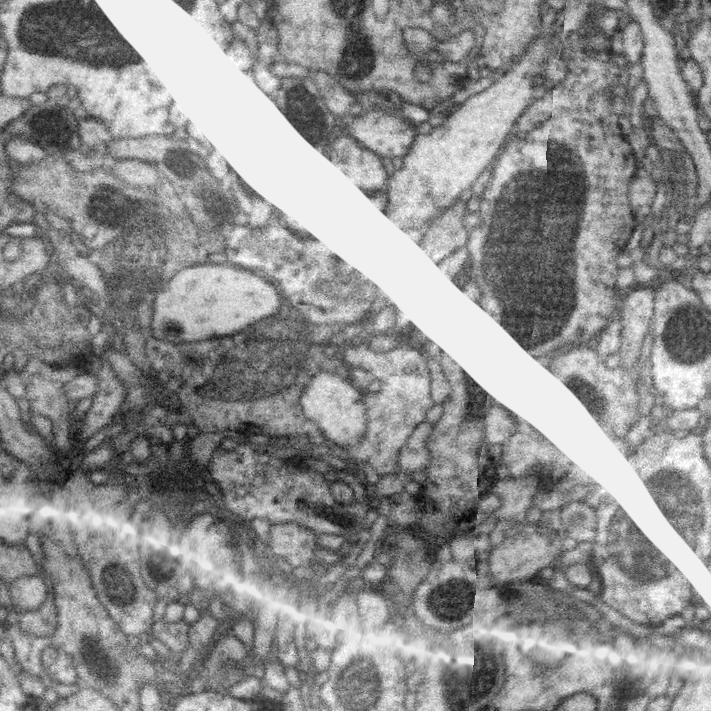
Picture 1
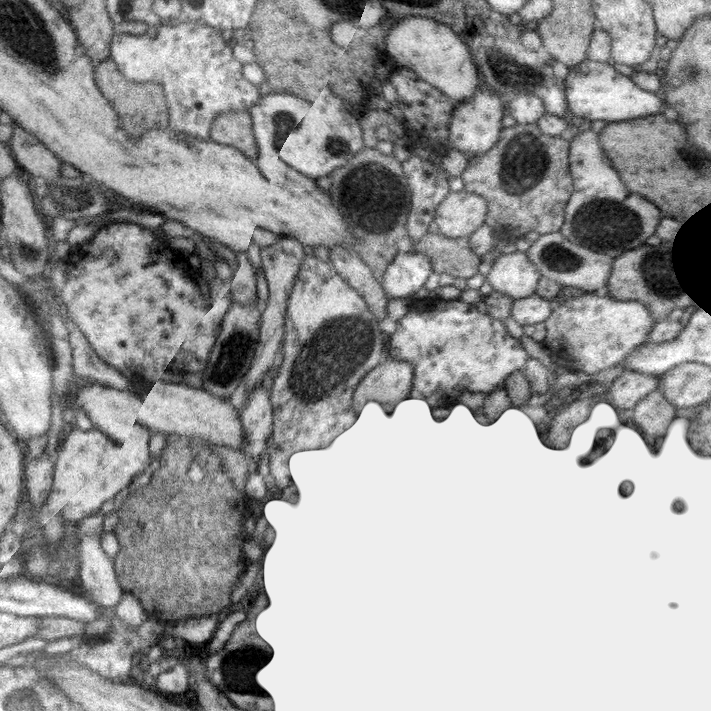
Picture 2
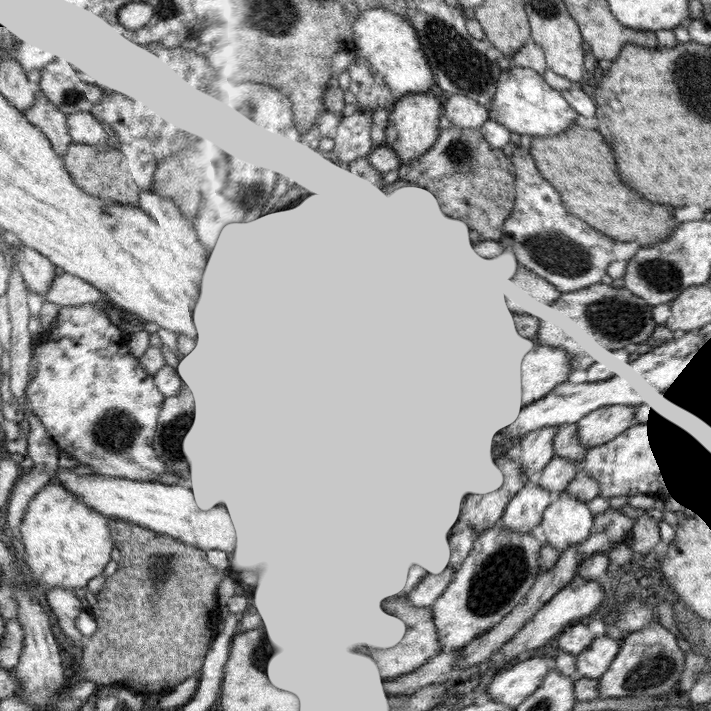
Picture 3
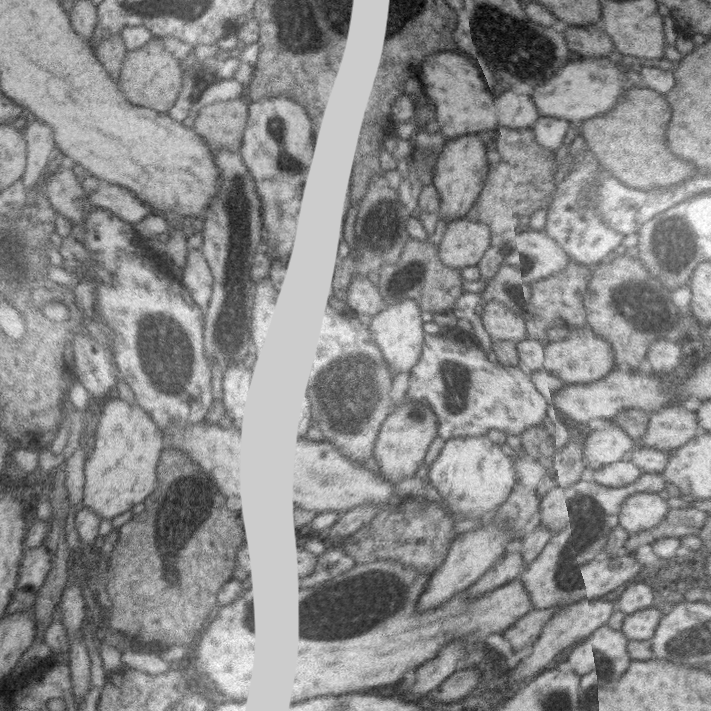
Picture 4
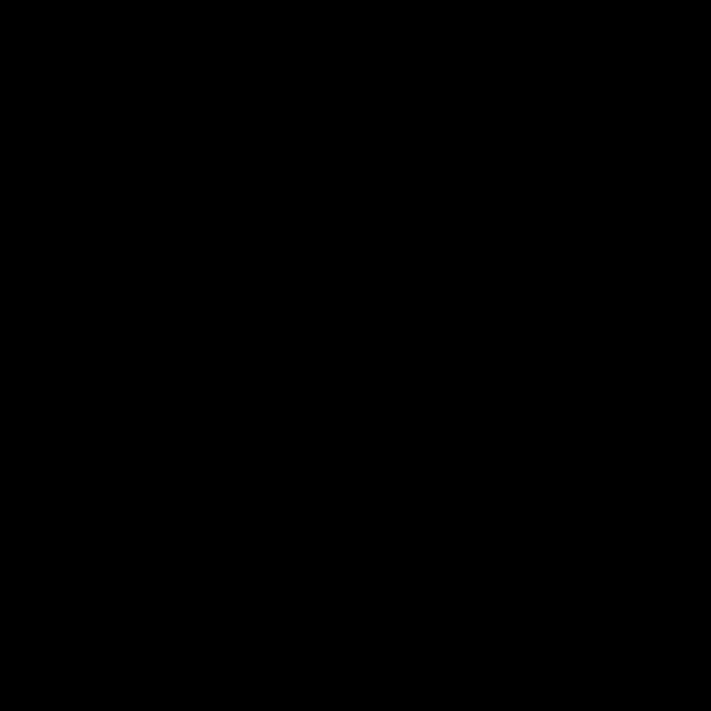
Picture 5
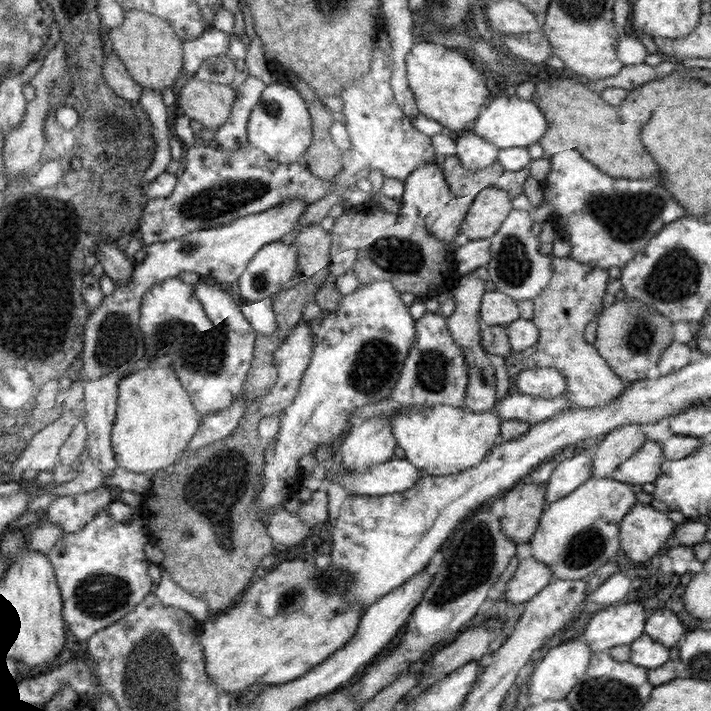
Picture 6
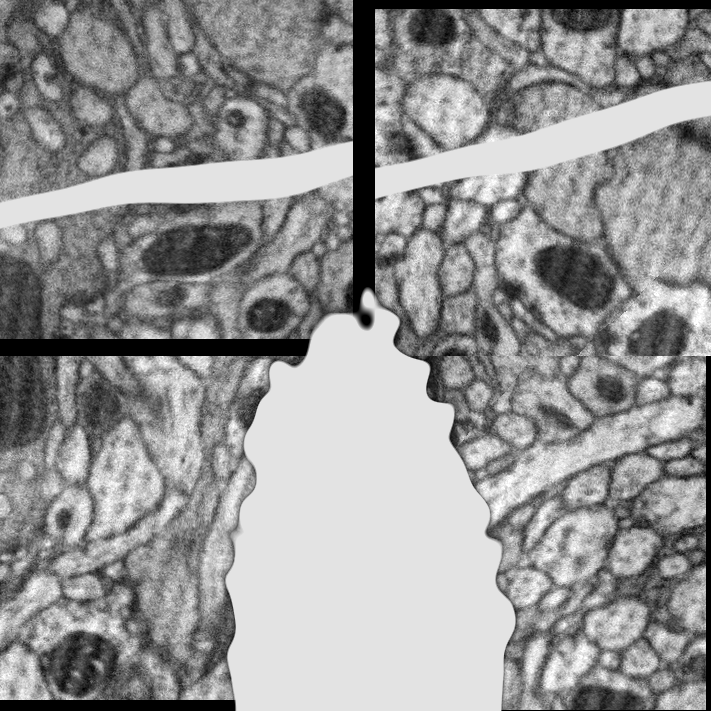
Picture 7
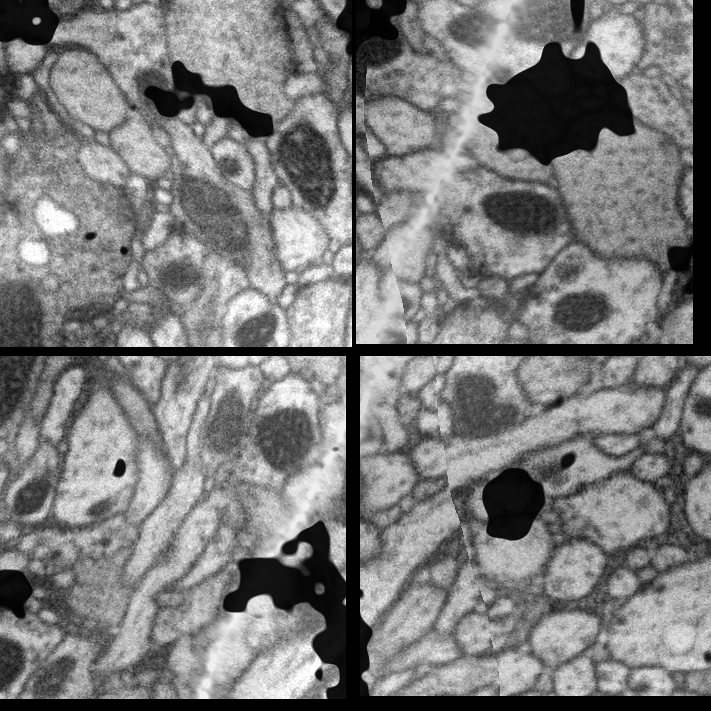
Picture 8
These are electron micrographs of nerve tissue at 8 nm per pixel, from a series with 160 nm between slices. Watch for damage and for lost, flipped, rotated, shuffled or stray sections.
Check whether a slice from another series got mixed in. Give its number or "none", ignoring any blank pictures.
1

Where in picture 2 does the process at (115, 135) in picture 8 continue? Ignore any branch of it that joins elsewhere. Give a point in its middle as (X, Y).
(236, 129)

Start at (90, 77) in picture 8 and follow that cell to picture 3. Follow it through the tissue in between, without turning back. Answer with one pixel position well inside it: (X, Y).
(112, 176)

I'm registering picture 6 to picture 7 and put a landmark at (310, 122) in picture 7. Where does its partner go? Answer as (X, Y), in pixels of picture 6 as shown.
(337, 110)

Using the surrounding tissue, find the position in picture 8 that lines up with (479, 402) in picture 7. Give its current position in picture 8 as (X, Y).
(444, 362)

